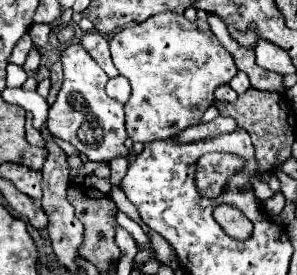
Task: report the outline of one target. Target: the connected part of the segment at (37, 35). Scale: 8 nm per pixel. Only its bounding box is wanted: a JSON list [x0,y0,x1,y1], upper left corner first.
[30,24,50,48]

